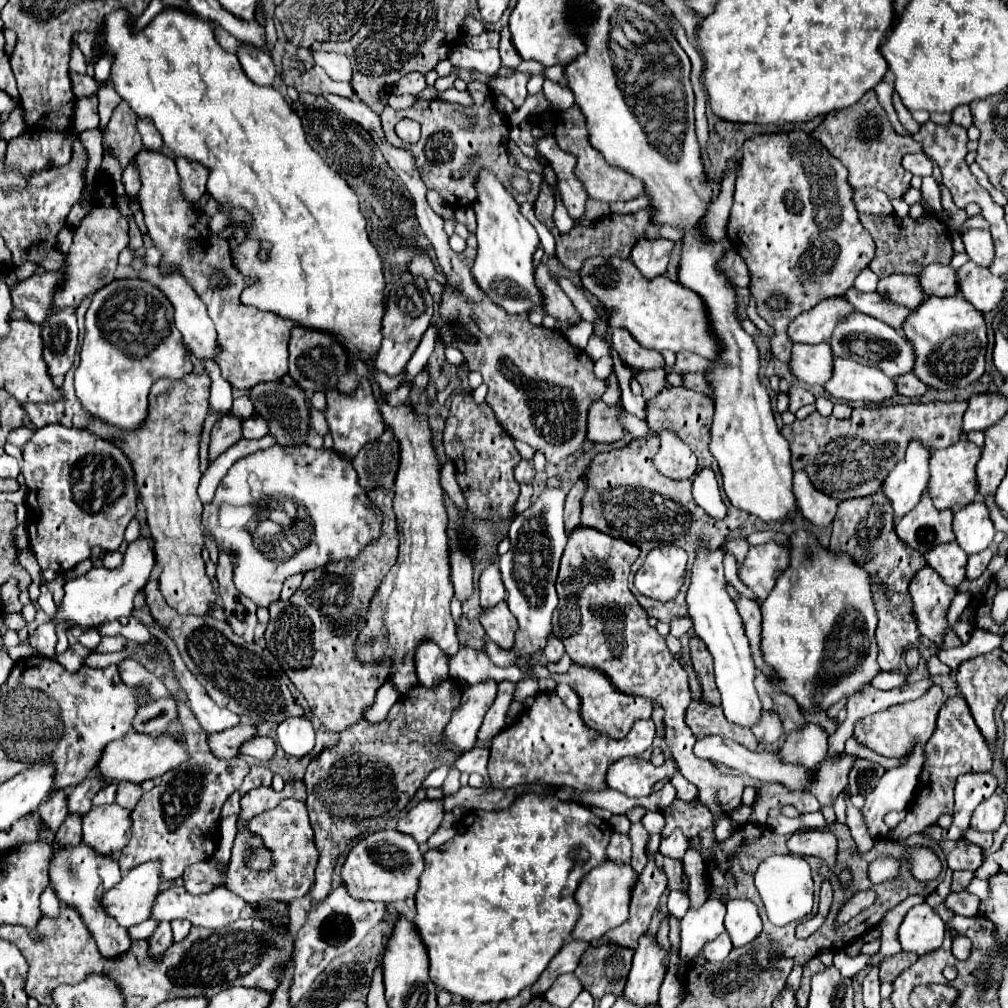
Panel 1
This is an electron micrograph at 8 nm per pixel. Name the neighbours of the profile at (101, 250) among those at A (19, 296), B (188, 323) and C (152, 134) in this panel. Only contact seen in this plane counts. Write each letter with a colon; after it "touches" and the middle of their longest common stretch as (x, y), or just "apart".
A: touches (55, 290)
B: apart
C: apart

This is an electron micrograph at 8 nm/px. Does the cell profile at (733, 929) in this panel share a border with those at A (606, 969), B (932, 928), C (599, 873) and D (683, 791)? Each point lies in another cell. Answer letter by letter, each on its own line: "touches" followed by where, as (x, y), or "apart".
A: apart
B: apart
C: apart
D: apart

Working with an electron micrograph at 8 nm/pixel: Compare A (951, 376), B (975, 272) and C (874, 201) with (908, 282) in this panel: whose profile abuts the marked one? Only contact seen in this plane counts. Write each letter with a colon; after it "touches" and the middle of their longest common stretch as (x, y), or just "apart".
A: touches (919, 305)
B: apart
C: apart

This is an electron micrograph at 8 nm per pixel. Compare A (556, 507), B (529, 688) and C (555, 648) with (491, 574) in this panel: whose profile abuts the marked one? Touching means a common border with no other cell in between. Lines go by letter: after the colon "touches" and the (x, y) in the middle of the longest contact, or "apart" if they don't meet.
A: touches (500, 575)
B: apart
C: apart

